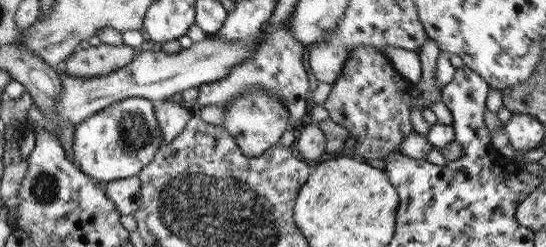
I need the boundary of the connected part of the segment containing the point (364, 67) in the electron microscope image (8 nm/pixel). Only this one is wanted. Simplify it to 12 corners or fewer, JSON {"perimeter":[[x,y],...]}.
{"perimeter":[[359,44],[321,105],[357,158],[399,151],[414,86]]}

